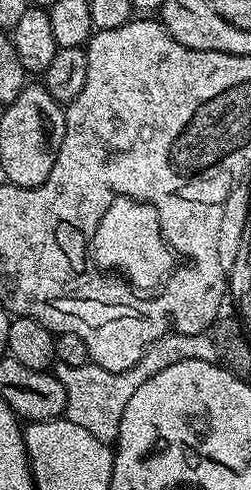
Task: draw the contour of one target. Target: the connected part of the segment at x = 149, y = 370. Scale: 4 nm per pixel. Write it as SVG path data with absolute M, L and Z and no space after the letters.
M168 333L160 339L153 340L144 350L137 365L124 371L101 369L90 361L84 361L84 363L59 361L54 364L53 374L61 381L61 385L65 385L65 401L67 402L65 418L73 421L73 425L81 425L81 429L93 433L93 437L97 437L97 441L111 445L119 435L121 413L125 413L125 405L129 405L129 397L133 397L133 393L137 393L137 388L145 385L145 381L149 381L149 377L161 373L161 369L169 369L169 365L177 365L177 361L202 359L214 363L218 358L215 340L210 334L186 336Z

